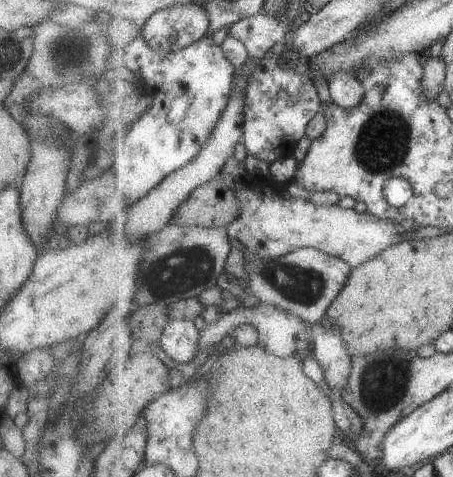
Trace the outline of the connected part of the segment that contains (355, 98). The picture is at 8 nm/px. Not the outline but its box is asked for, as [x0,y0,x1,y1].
[329,72,366,108]

